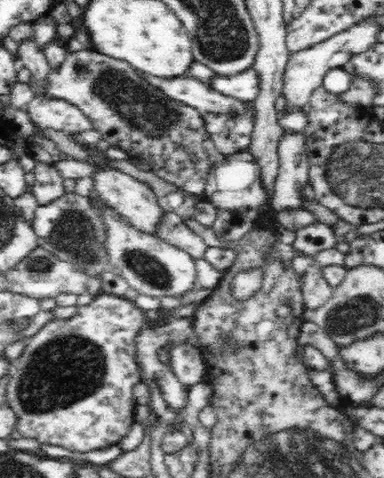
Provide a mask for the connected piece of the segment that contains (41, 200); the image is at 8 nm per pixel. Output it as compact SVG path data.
M38 162L38 165L33 171L36 185L31 188L31 195L36 199L39 206L49 205L66 195L63 189L65 179L58 174L52 164Z

